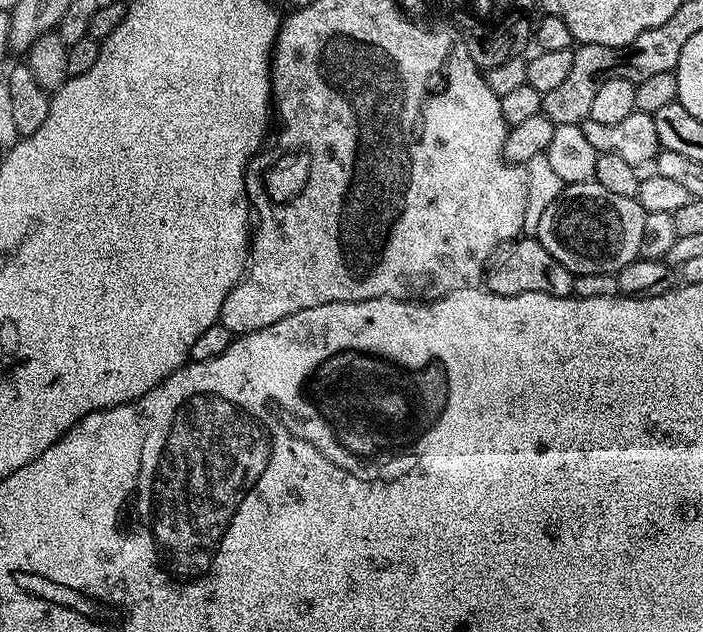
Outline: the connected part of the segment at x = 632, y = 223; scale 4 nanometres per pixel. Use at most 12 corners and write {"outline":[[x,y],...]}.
{"outline":[[569,184],[534,236],[576,276],[640,256],[639,200]]}

